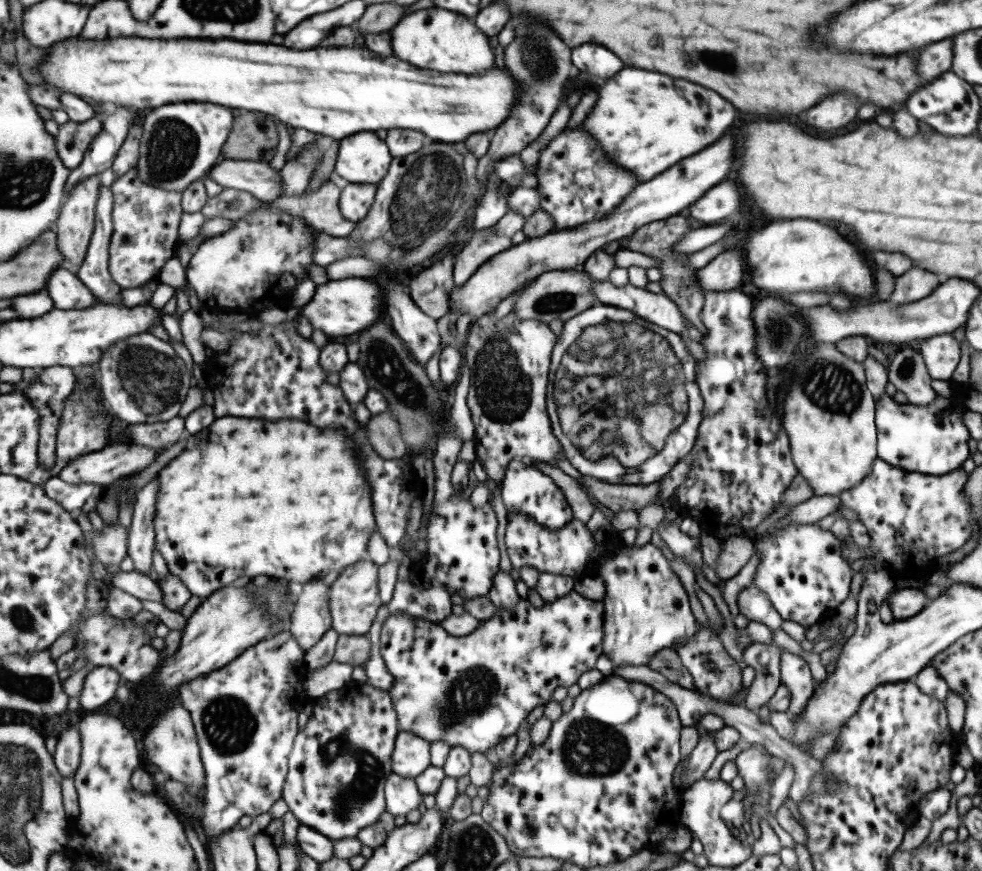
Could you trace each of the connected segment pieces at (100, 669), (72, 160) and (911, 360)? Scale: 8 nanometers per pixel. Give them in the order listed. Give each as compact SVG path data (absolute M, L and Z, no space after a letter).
M95 666L86 676L79 703L86 712L96 712L103 704L117 698L122 676L110 666Z
M91 118L87 122L67 121L61 125L57 134L56 145L65 166L77 168L86 156L91 143L102 132L104 122L99 118Z
M905 345L900 346L899 350L893 356L889 370L886 370L887 380L907 397L908 404L928 406L935 401L935 392L931 389L931 378L922 357Z

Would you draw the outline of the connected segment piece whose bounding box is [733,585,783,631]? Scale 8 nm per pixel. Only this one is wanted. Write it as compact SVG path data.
M755 585L739 590L734 609L749 621L759 621L770 630L780 629L782 618L771 607L769 599Z

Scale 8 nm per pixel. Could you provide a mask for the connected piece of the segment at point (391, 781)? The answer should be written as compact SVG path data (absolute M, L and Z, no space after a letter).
M391 773L384 780L385 812L391 817L403 816L418 810L422 794L417 790L414 779L403 778Z

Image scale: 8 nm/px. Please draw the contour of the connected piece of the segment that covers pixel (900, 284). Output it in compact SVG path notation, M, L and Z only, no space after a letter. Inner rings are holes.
M909 270L895 280L895 292L887 298L891 304L907 304L925 298L935 288L937 278L925 270Z

